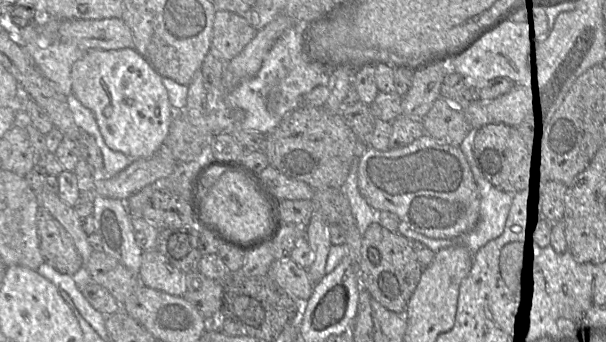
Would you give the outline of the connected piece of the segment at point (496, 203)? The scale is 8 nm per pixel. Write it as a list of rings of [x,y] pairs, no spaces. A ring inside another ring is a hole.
[[[471,127],[470,131],[467,133],[466,137],[463,139],[463,141],[461,142],[459,146],[467,159],[467,162],[470,166],[470,169],[474,177],[474,181],[479,191],[480,214],[479,214],[479,219],[478,219],[476,226],[471,231],[465,234],[461,234],[459,236],[454,236],[452,238],[431,238],[413,230],[408,224],[404,222],[400,222],[398,229],[397,229],[397,231],[400,234],[402,234],[408,239],[423,243],[434,252],[437,252],[440,249],[443,249],[446,247],[461,245],[461,246],[466,247],[472,253],[477,251],[479,248],[485,245],[488,241],[501,235],[505,226],[505,222],[506,222],[510,207],[511,207],[513,194],[506,193],[505,191],[491,184],[483,176],[480,169],[478,168],[475,158],[474,158],[473,150],[472,150],[473,142],[474,142],[474,138],[477,133],[477,130],[478,129]]]

